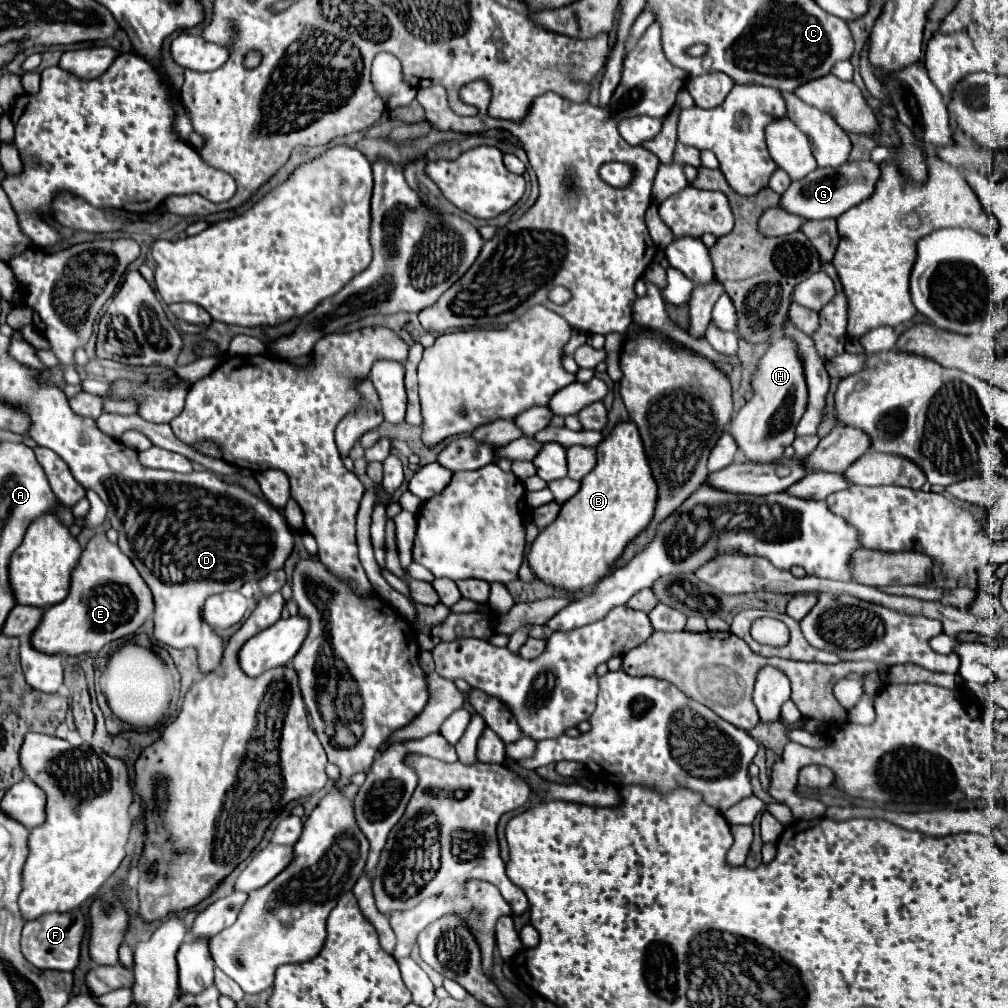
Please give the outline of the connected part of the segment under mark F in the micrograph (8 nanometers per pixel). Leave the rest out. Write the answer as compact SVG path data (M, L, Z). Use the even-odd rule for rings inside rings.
M74 908L72 912L66 912L66 914L50 912L50 914L38 916L36 920L28 920L24 924L22 954L36 968L72 972L80 962L80 944L82 944L84 932L86 932L86 914L80 908Z

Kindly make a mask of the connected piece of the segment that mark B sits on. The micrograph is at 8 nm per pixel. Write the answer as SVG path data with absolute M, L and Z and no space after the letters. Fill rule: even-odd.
M632 422L618 424L614 432L604 438L602 444L598 444L598 464L582 480L582 488L578 490L578 494L562 504L558 518L548 528L544 528L532 542L532 548L528 552L530 570L536 578L562 592L590 588L622 556L624 546L650 524L656 508L656 494L658 488L652 478L652 470L648 466L638 428Z

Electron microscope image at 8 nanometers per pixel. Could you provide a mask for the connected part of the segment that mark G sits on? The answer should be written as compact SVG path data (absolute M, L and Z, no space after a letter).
M852 160L844 162L842 166L834 168L816 168L804 180L792 182L790 188L782 194L780 206L788 212L804 216L808 220L824 220L824 218L838 218L852 206L868 200L874 192L876 182L880 180L880 166L872 160Z

